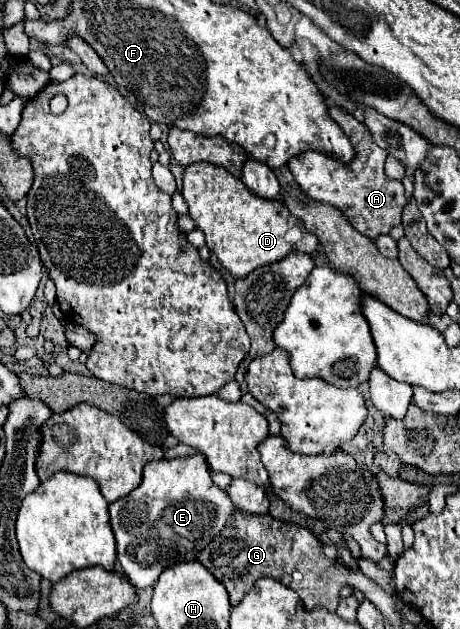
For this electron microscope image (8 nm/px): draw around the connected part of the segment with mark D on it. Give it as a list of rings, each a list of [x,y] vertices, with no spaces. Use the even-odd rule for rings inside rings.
[[[195,162],[187,166],[181,194],[189,206],[195,226],[205,232],[209,250],[215,252],[217,260],[235,278],[245,278],[259,266],[279,262],[292,250],[311,254],[319,244],[317,236],[307,232],[299,224],[301,220],[295,218],[279,198],[267,200],[255,196],[237,176],[221,166],[209,162]]]

